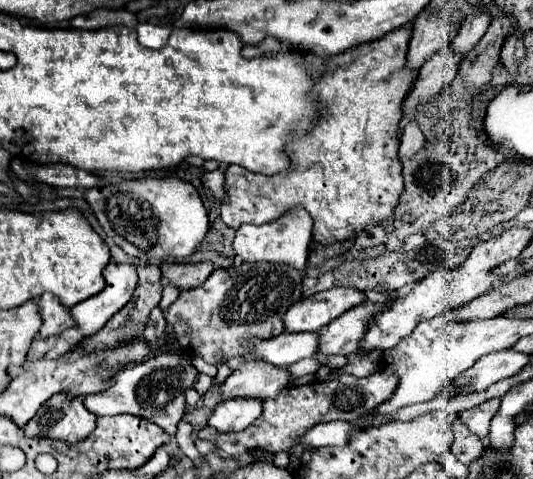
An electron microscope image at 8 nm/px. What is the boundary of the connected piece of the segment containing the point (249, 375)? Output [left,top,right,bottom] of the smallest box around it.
[221,362,289,400]

